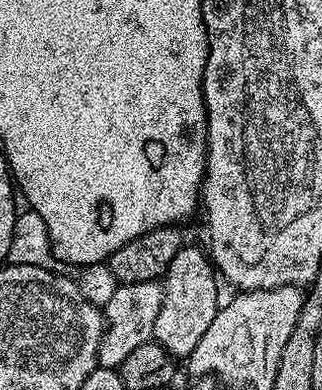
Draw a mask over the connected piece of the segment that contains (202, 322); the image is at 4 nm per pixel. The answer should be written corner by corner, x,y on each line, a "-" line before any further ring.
183,246
172,258
162,285
162,301
160,312
156,314
153,343
160,345
168,355
175,358
188,358
192,350
204,338
208,326
212,326
212,318
216,318
220,307
218,300
219,277
207,253
198,248

